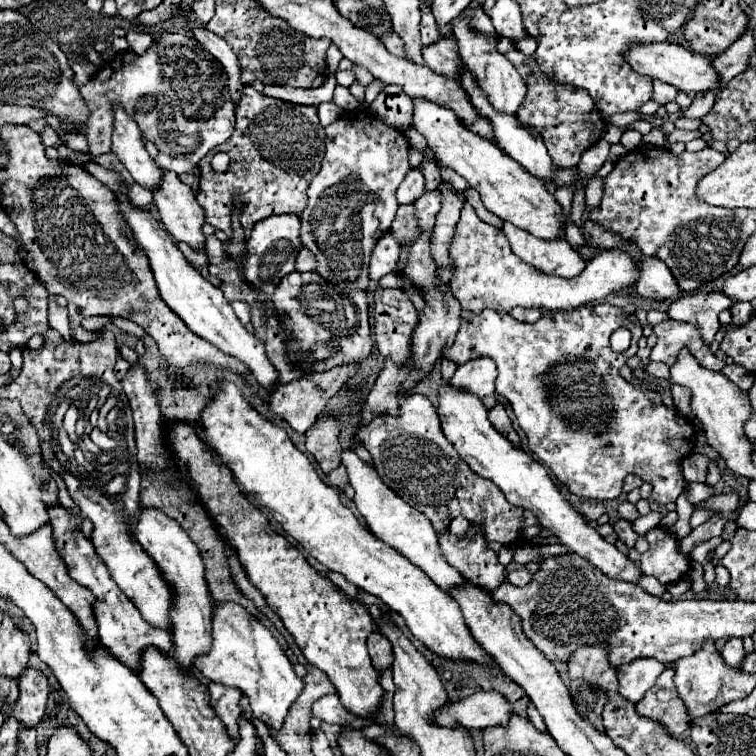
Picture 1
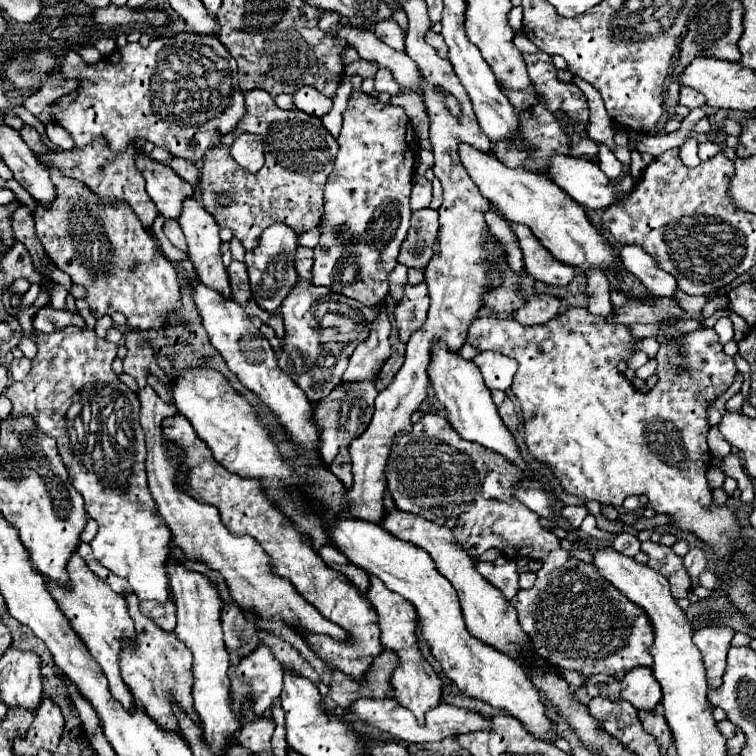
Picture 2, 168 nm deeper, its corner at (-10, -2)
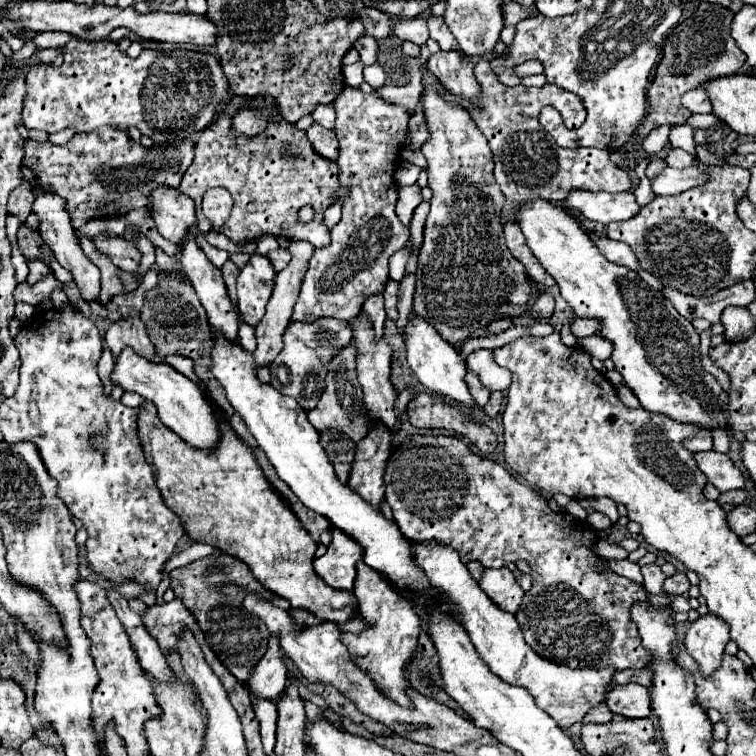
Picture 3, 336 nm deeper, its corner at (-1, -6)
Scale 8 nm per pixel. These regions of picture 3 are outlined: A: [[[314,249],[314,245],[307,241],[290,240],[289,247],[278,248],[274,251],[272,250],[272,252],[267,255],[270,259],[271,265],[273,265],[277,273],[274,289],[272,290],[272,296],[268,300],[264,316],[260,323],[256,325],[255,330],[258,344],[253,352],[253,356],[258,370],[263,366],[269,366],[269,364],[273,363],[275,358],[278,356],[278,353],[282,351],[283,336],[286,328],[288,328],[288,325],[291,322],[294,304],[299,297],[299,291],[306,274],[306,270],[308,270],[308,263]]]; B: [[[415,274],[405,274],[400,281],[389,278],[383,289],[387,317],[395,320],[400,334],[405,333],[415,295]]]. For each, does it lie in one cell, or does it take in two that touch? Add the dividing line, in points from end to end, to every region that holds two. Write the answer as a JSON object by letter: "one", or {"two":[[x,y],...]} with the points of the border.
{"A":{"two":[[287,247],[290,260],[282,270],[277,272]]},"B":{"two":[[399,281],[397,300],[396,319]]}}

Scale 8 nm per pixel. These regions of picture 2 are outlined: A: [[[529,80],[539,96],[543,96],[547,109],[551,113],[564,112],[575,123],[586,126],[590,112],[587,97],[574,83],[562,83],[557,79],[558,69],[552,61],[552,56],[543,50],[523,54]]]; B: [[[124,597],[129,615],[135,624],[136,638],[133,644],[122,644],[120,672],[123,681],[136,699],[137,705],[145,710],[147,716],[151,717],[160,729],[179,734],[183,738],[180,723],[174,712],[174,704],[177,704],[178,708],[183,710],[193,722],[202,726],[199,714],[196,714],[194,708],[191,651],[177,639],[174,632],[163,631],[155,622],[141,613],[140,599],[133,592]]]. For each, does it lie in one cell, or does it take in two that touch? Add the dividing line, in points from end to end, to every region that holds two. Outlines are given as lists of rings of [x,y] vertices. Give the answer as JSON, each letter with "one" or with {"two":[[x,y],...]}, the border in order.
{"A":"one","B":"one"}

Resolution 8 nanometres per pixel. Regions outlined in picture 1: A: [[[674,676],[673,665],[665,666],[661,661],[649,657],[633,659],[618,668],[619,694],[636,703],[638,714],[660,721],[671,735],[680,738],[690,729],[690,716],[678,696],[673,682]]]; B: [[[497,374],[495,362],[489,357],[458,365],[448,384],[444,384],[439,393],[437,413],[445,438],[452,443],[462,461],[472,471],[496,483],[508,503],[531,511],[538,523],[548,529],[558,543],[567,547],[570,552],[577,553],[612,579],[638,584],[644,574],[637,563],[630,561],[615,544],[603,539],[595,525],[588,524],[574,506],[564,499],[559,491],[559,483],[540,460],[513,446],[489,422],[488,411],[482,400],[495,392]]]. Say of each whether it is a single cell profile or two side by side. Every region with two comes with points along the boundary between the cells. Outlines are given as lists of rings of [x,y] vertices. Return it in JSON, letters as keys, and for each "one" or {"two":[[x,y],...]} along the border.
{"A":{"two":[[666,666],[652,685],[636,703]]},"B":{"two":[[448,384],[455,389],[474,394],[481,400]]}}

